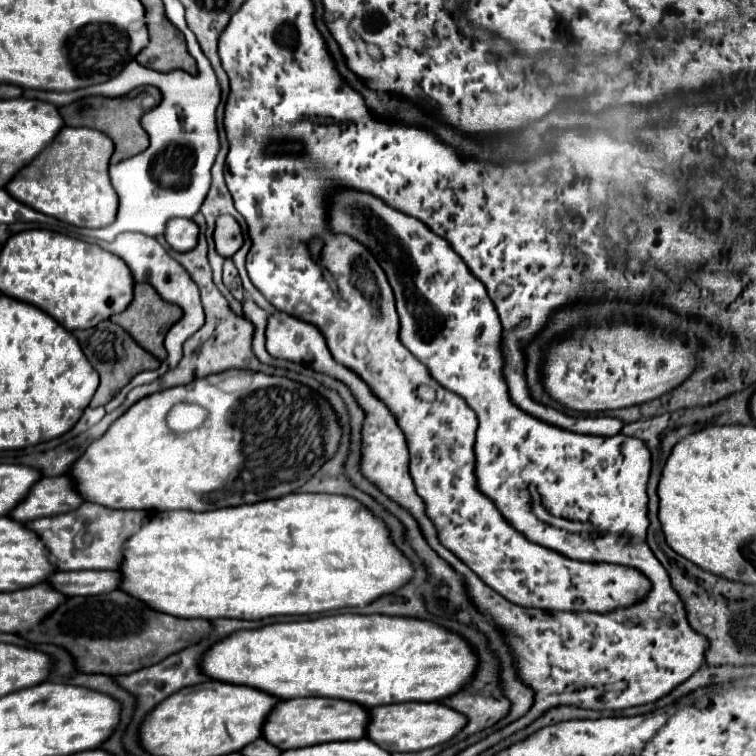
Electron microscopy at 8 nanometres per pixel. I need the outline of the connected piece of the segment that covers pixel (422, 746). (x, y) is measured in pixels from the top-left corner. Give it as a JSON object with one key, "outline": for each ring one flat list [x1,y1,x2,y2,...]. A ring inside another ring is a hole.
{"outline":[[402,702,370,710,368,738,388,752,420,752,450,742,466,726,466,716,440,702]]}

